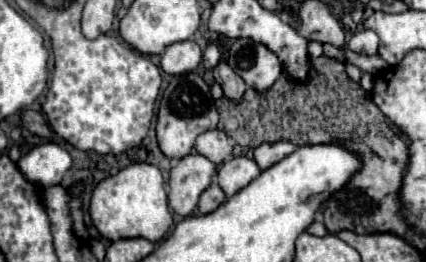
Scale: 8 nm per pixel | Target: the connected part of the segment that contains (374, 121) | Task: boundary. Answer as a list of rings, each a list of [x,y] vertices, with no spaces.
[[[321,56],[311,60],[311,64],[313,72],[307,84],[293,82],[283,74],[265,92],[247,88],[241,104],[235,104],[225,96],[219,98],[215,102],[221,116],[219,130],[239,146],[251,148],[277,140],[289,140],[295,146],[335,144],[337,140],[337,144],[361,156],[363,168],[325,202],[323,218],[327,230],[331,234],[341,230],[353,230],[357,234],[389,232],[403,238],[409,232],[409,226],[401,214],[399,196],[409,164],[409,146],[387,126],[383,112],[367,98],[361,86],[347,76],[343,62]]]

